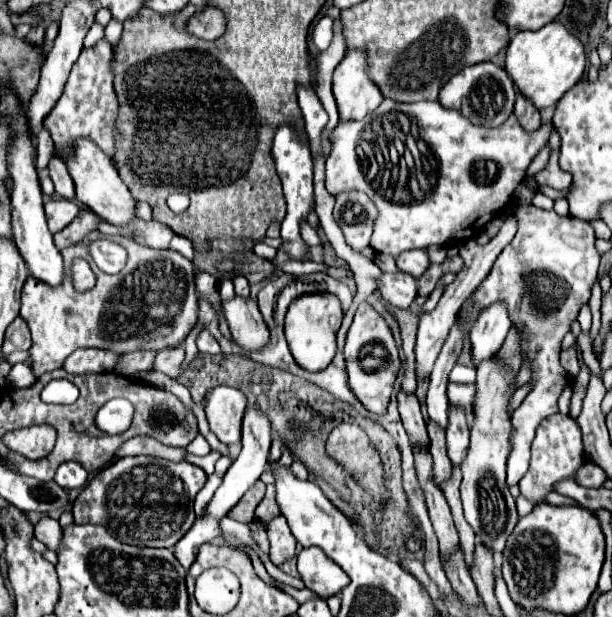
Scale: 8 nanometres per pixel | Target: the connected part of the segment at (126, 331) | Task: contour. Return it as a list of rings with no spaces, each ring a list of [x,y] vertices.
[[[94,230],[80,244],[62,250],[66,276],[58,288],[50,288],[44,282],[34,280],[32,276],[24,284],[20,316],[26,320],[26,324],[30,326],[30,332],[32,332],[32,348],[28,352],[32,356],[32,370],[36,376],[62,368],[66,356],[70,356],[78,348],[100,348],[100,350],[110,350],[116,354],[126,354],[126,352],[156,352],[158,354],[164,348],[176,348],[186,338],[190,328],[196,324],[198,298],[194,292],[194,274],[192,274],[190,260],[180,256],[178,252],[154,250],[154,248],[148,248],[146,244],[140,244],[140,242],[124,238],[124,236],[116,236],[116,242],[120,246],[124,246],[128,252],[126,268],[120,274],[106,274],[106,272],[98,270],[98,266],[94,262],[90,262],[90,266],[98,278],[96,286],[90,292],[74,290],[72,270],[70,270],[72,260],[74,258],[90,260],[86,254],[86,246],[98,238],[104,238],[104,236],[98,230]]]

